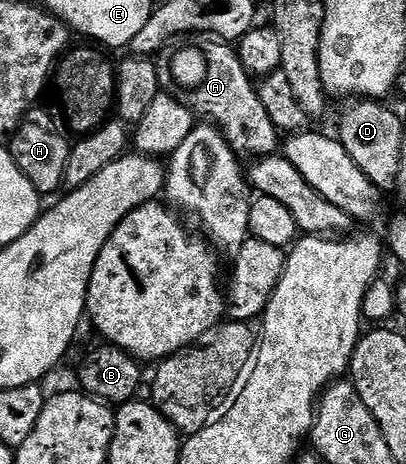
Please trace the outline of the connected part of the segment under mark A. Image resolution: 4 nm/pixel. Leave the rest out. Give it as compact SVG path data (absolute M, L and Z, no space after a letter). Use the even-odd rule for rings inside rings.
M210 33L194 34L190 40L186 36L172 37L171 40L163 42L163 48L157 54L157 64L160 90L172 94L183 105L188 105L192 113L200 118L209 119L210 124L222 131L232 149L241 153L243 149L244 158L247 156L247 159L258 159L280 152L281 130L275 126L273 119L269 119L269 111L265 111L265 103L261 103L259 90L253 84L251 74L245 71L238 52L222 37L212 37Z

